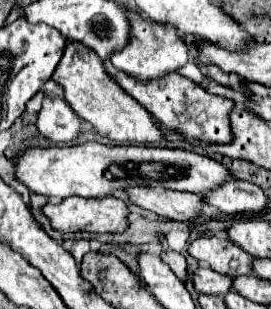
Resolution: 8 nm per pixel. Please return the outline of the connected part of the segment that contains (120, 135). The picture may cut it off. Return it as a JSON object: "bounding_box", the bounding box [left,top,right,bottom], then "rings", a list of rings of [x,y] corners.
{"bounding_box":[53,40,165,144],"rings":[[[67,40],[67,42],[69,44],[63,52],[63,58],[53,72],[53,80],[63,86],[65,98],[67,98],[69,106],[75,110],[75,114],[81,120],[93,124],[99,134],[111,138],[117,144],[163,142],[165,132],[163,132],[163,126],[159,124],[159,120],[153,120],[149,116],[149,112],[141,104],[137,104],[135,98],[131,98],[127,92],[123,92],[123,88],[107,74],[103,60],[99,60],[99,56],[95,56],[95,52],[91,52],[91,48],[79,44],[79,42],[75,42],[75,44],[71,44],[71,40]]]}

